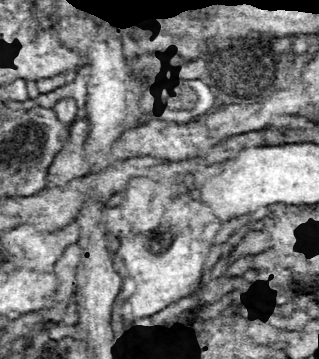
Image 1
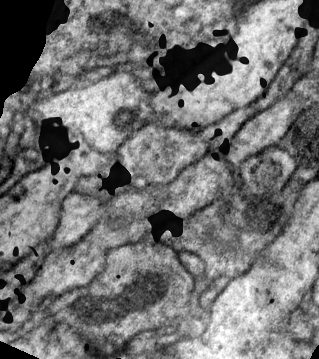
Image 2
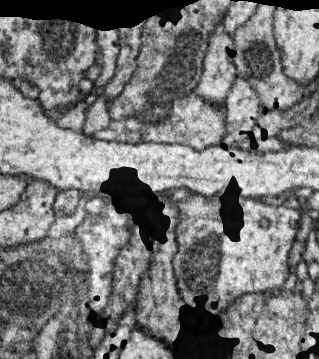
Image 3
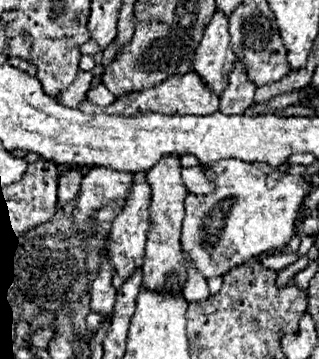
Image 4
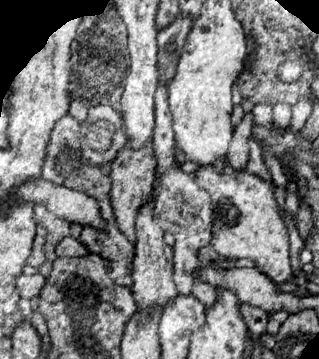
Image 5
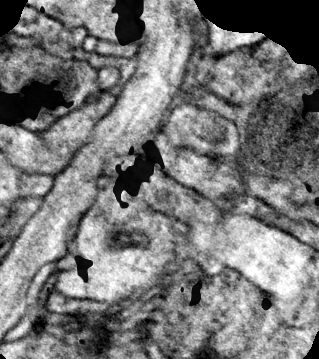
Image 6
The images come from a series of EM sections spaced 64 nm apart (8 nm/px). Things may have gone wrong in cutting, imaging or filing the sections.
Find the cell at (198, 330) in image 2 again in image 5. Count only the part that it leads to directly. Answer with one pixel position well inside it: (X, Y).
(28, 285)

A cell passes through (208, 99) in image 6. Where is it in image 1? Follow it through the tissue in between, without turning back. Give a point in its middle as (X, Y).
(189, 71)

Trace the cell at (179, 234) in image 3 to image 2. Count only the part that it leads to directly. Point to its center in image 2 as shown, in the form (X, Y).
(106, 112)

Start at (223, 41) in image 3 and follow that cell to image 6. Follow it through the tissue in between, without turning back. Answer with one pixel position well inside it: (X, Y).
(26, 151)

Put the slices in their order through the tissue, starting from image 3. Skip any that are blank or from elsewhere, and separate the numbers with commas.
3, 4, 6, 1, 5, 2

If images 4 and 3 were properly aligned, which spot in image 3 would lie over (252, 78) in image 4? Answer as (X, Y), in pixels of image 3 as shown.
(252, 109)

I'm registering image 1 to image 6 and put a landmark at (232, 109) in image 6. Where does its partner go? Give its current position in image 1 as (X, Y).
(188, 68)

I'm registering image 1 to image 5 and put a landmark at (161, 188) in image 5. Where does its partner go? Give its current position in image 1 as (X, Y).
(154, 175)

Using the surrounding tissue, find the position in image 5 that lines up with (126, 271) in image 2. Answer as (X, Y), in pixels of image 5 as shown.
(107, 306)

